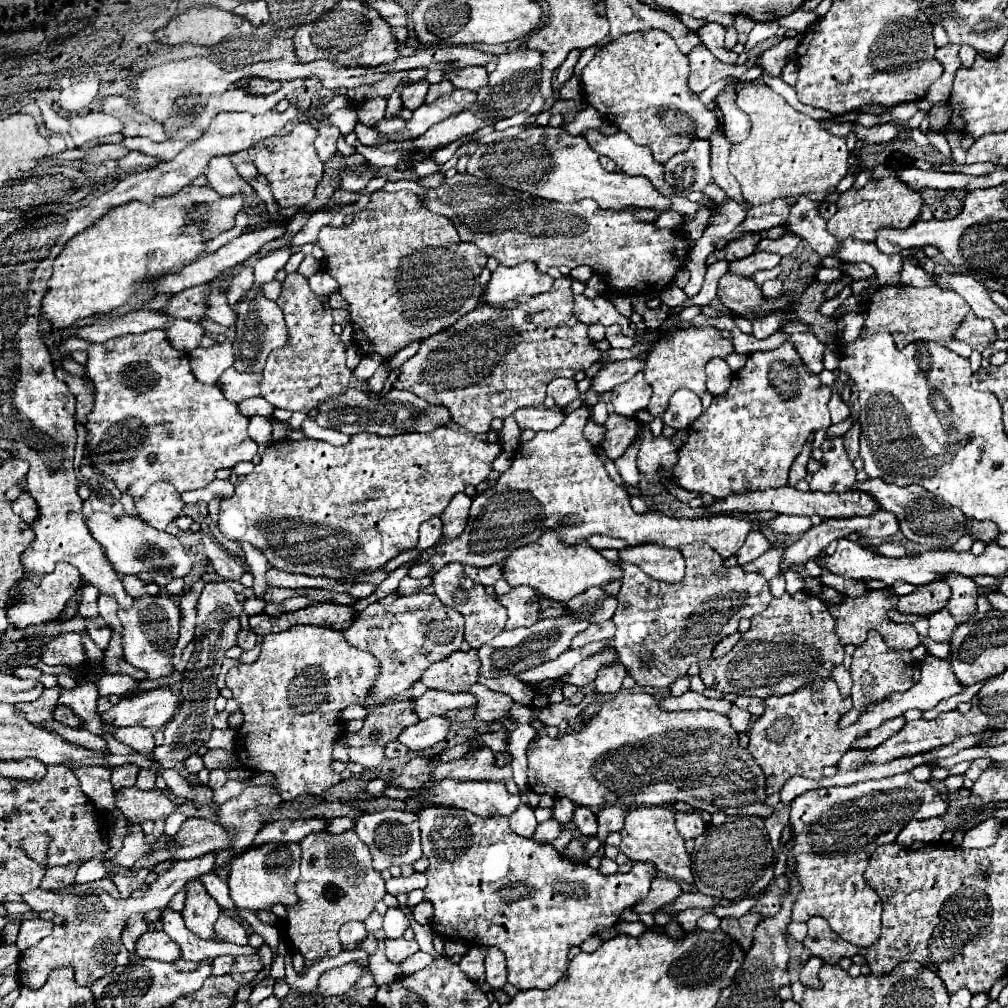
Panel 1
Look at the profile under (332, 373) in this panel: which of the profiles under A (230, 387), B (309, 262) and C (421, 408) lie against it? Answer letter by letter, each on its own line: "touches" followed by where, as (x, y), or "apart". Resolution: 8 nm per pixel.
A: touches (259, 385)
B: touches (301, 274)
C: touches (332, 397)

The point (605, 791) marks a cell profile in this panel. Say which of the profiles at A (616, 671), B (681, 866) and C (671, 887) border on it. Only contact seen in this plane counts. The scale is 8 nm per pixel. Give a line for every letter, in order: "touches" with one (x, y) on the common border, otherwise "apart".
A: touches (613, 694)
B: touches (648, 806)
C: apart

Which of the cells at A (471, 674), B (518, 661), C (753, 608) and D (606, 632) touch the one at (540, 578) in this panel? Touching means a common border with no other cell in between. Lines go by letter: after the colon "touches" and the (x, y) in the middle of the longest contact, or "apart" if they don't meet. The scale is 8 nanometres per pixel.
A: apart
B: touches (582, 591)
C: touches (622, 570)
D: apart

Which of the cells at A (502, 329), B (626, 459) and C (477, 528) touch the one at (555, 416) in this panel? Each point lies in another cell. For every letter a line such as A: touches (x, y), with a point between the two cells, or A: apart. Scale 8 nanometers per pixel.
A: touches (526, 407)
B: apart
C: touches (553, 428)

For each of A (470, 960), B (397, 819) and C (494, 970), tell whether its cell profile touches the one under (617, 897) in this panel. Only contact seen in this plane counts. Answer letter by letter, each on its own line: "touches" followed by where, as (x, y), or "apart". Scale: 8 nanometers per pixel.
A: touches (479, 945)
B: touches (420, 835)
C: touches (505, 959)

